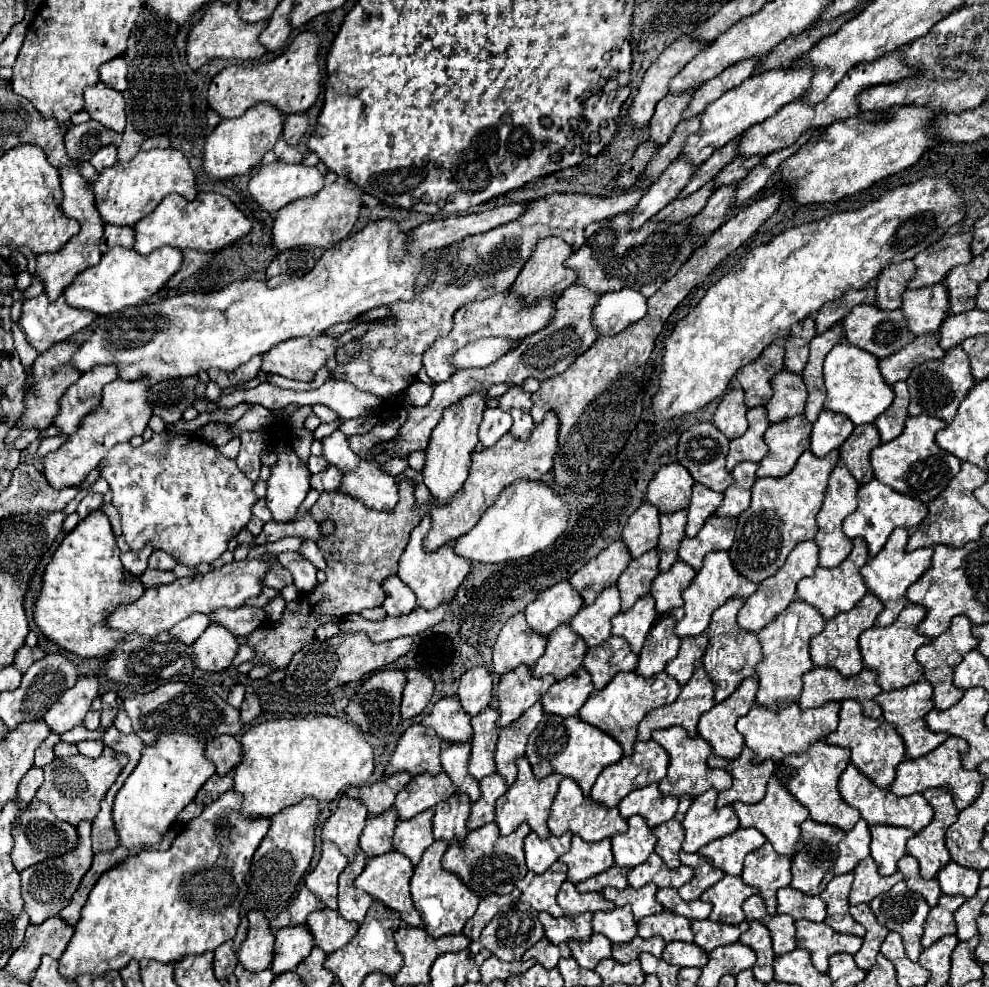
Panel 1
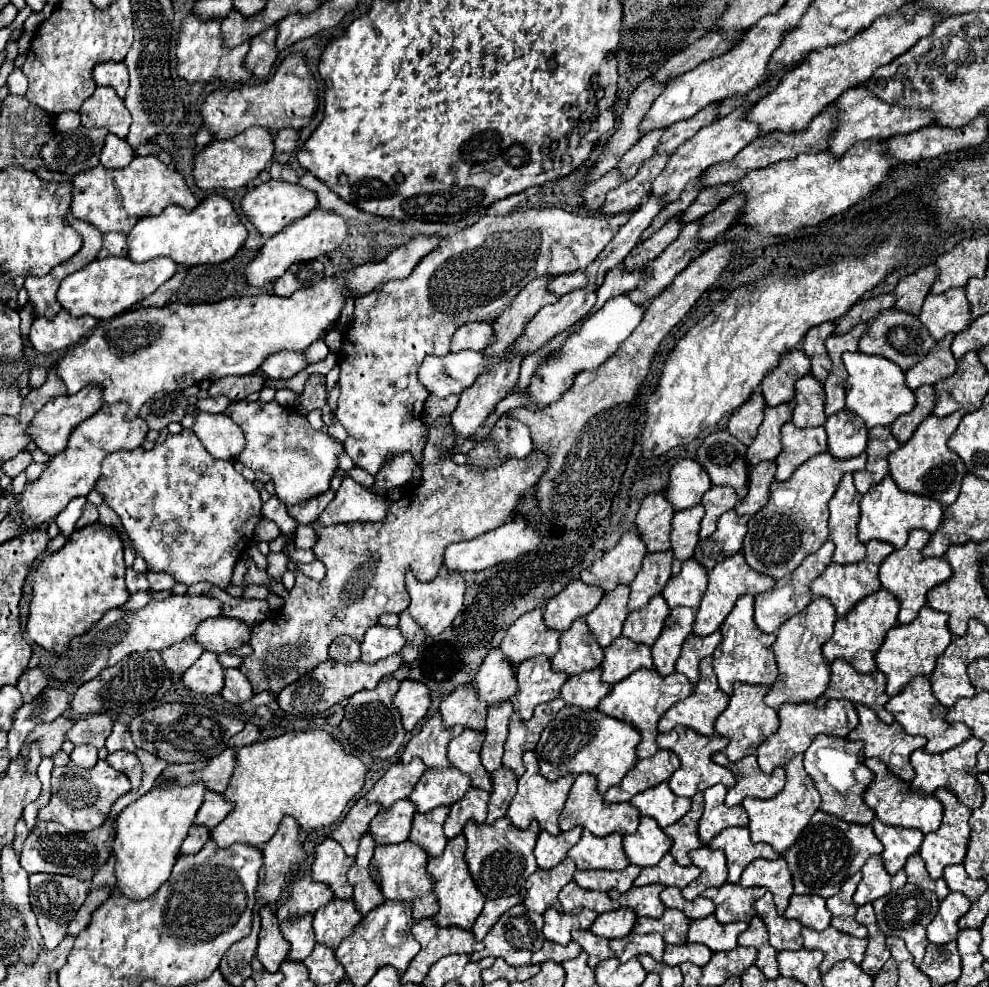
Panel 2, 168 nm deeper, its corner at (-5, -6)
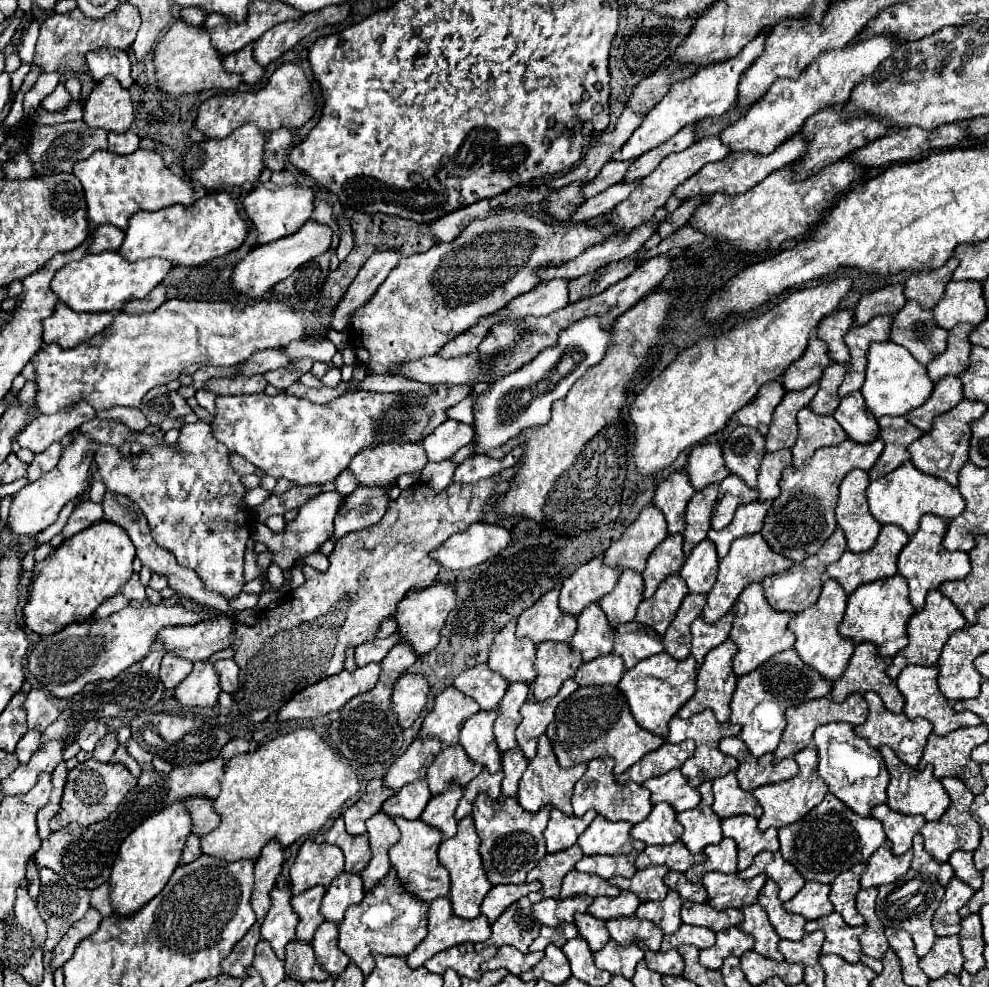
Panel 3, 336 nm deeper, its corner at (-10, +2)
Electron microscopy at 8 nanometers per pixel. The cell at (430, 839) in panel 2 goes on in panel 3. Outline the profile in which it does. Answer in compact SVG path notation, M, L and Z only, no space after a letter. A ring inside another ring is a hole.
M454 782L442 794L436 794L436 796L430 798L430 802L428 802L426 810L422 812L420 820L430 824L430 826L440 828L444 838L452 838L452 834L456 834L454 810L456 810L460 798L462 798L462 788Z

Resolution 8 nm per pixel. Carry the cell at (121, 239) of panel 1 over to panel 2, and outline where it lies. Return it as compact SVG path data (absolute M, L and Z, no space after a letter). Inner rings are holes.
M109 232L103 236L103 248L97 258L107 258L107 256L127 256L127 234Z

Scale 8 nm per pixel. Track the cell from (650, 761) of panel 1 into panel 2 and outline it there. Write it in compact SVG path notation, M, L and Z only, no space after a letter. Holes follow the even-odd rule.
M657 750L657 754L653 754L647 760L639 760L621 780L621 784L611 786L605 792L605 802L613 804L613 802L629 802L635 794L649 790L665 780L671 778L671 774L679 768L679 758L669 752L669 750Z

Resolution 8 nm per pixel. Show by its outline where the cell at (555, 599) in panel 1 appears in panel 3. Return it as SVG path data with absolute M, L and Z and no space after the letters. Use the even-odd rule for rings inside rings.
M596 556L588 564L580 566L576 574L564 580L562 592L560 592L560 608L566 610L566 614L578 616L588 604L598 602L602 596L606 596L618 582L622 574L622 568L612 568L604 564L604 556Z

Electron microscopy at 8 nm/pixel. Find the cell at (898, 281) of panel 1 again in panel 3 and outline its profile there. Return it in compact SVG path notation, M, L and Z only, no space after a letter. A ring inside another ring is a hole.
M950 258L940 270L930 270L930 272L918 272L912 274L906 280L906 298L916 300L924 308L934 308L938 300L944 296L946 284L952 278L952 272L958 268L958 258Z

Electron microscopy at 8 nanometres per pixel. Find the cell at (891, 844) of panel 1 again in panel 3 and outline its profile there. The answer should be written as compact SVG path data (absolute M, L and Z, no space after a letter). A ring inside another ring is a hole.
M886 804L874 806L870 814L882 822L886 838L892 842L892 854L904 854L912 846L914 834L918 834L926 824L924 818L890 810Z

